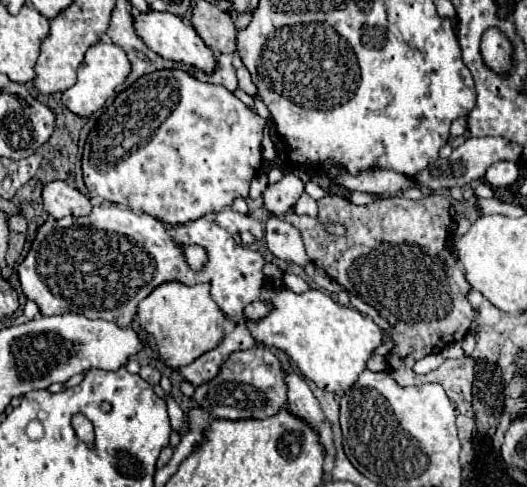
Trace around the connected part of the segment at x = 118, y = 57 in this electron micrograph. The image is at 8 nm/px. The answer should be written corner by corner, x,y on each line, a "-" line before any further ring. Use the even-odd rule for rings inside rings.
97,42
85,52
85,58
77,70
77,82
63,92
61,100
73,114
83,118
91,116
97,108
101,108
107,102
109,96
113,96
115,88
125,82
127,74
129,74
127,54
111,42

